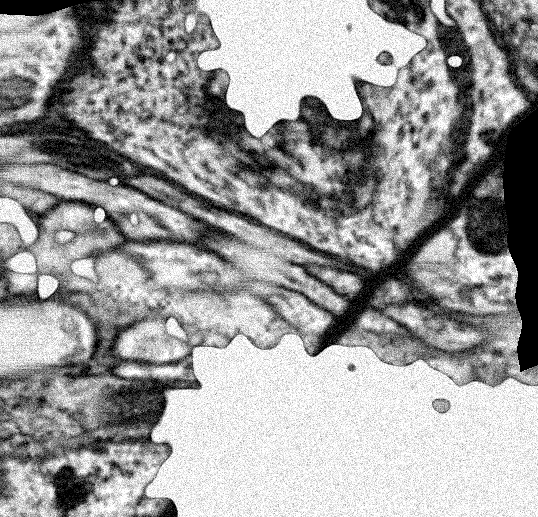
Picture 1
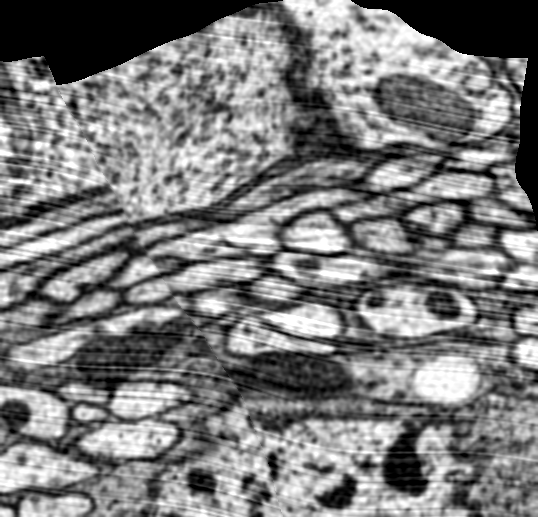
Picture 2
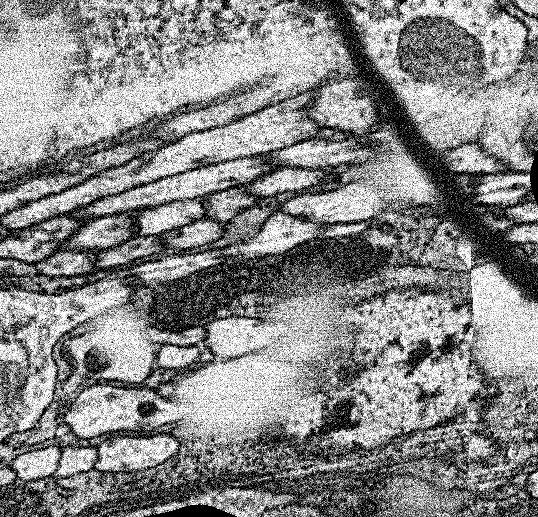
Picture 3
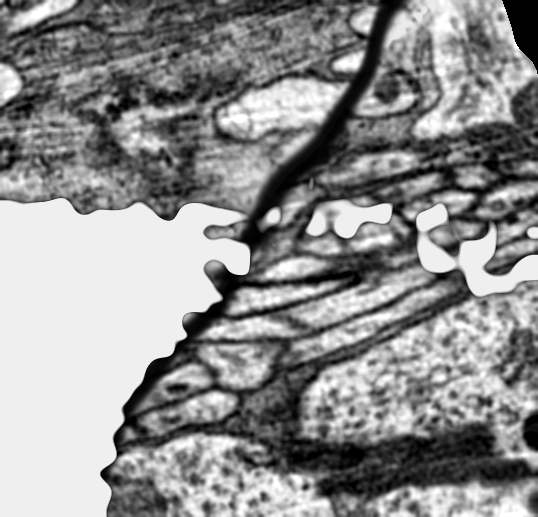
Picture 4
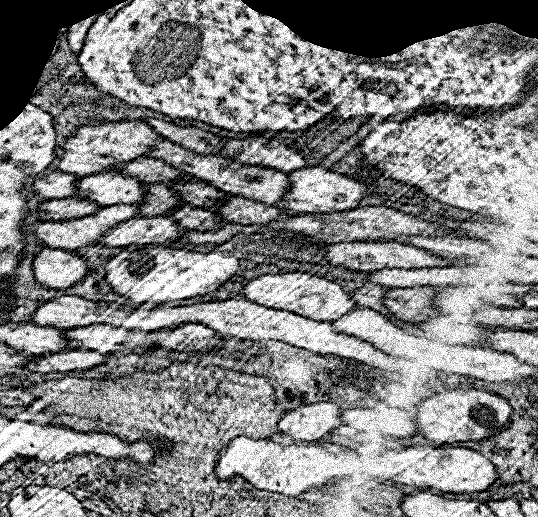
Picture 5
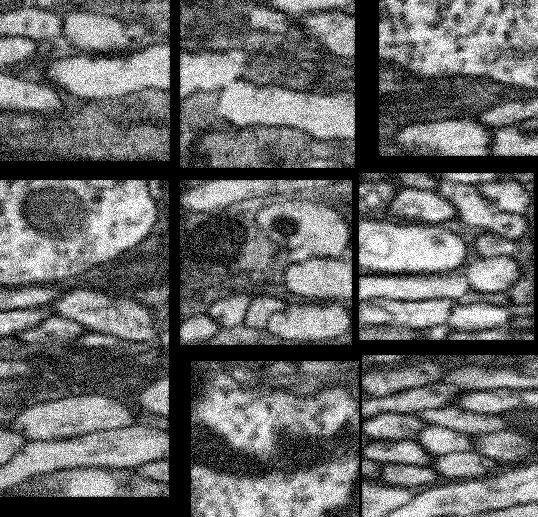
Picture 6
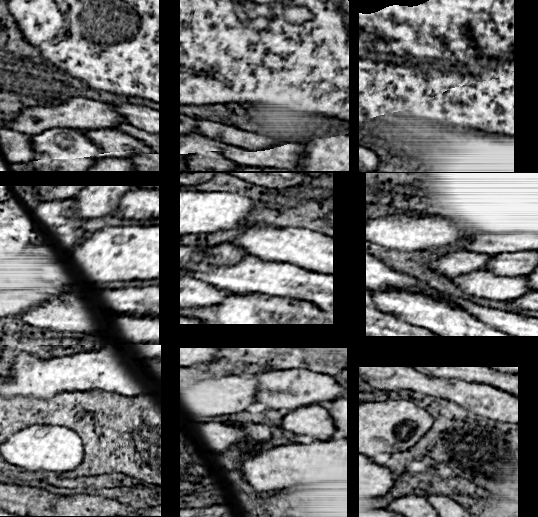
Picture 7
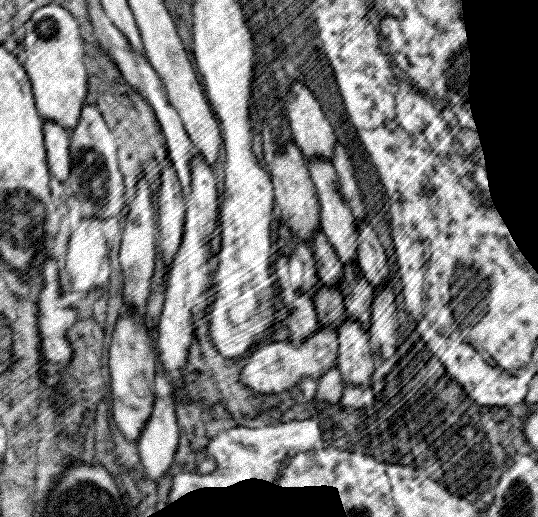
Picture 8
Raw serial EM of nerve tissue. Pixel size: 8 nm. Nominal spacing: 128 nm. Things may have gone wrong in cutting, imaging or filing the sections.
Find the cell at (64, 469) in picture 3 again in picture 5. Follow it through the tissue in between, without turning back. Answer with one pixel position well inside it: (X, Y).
(509, 515)

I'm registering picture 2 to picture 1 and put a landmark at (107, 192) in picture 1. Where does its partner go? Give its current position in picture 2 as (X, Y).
(298, 207)

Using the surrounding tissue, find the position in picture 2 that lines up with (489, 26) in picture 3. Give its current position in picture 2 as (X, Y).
(472, 91)

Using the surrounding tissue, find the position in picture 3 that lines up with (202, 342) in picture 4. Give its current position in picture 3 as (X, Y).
(339, 125)

